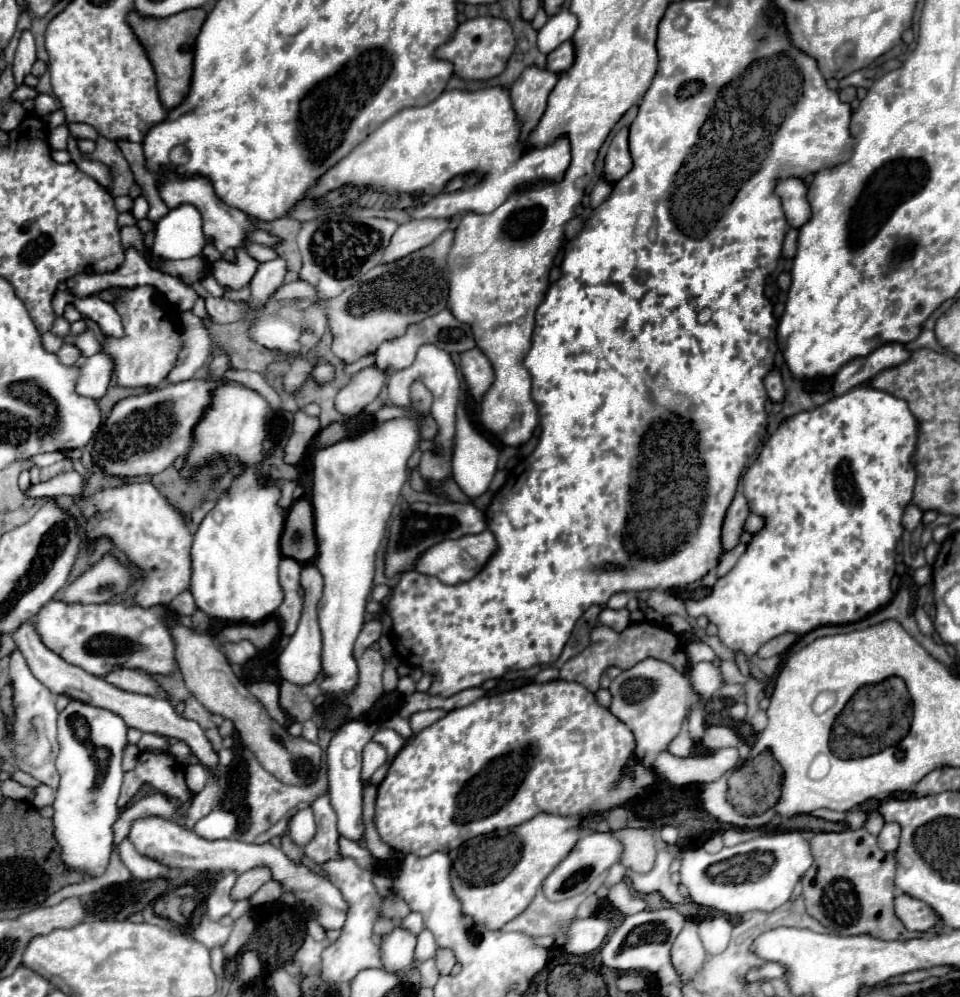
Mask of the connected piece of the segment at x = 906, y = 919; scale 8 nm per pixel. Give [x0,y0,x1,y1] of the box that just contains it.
[895,894,939,930]

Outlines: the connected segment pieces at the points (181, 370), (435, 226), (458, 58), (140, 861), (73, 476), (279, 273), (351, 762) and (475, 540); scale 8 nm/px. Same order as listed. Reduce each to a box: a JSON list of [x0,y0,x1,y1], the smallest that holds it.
[[167,312,211,384],[383,220,449,262],[435,16,515,80],[117,838,177,880],[27,470,85,498],[251,258,287,308],[327,720,377,840],[417,530,497,584]]

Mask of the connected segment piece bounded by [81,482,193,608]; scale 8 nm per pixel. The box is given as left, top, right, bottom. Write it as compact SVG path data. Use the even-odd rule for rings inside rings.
M129 482L119 488L97 490L89 502L81 502L81 512L87 518L87 536L99 538L109 536L117 548L125 550L127 560L139 570L139 576L145 576L145 584L135 594L135 604L149 608L155 604L169 604L177 594L189 590L191 584L191 542L193 534L183 524L181 516L169 506L169 502L157 492L157 488L149 482Z

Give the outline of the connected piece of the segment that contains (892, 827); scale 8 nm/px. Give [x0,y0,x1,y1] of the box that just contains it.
[877,824,901,852]

